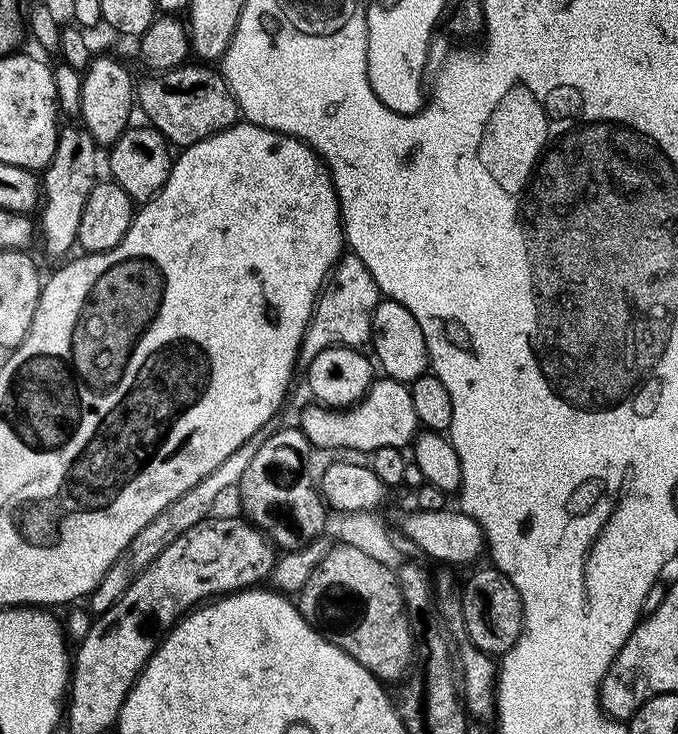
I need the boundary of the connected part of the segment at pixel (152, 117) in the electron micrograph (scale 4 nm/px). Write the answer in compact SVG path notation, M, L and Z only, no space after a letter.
M188 62L166 72L149 75L149 80L139 81L138 108L148 115L147 123L165 137L169 145L183 150L197 144L207 136L231 128L238 120L238 109L228 81L212 66Z

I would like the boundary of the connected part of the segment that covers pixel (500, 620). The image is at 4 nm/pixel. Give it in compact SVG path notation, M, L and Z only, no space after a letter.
M495 566L477 567L468 581L463 581L460 594L460 619L462 629L468 637L467 643L478 650L487 652L493 658L503 657L505 652L518 642L524 629L524 607L518 590L514 590L514 582L505 572L498 571Z

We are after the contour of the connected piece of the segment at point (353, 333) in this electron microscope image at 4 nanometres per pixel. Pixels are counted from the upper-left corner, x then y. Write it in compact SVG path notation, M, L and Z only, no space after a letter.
M351 254L341 255L329 272L320 295L316 297L316 307L312 309L312 318L300 343L299 363L307 366L327 348L367 349L372 342L372 315L381 299L381 290L374 282L374 274L366 270L366 262Z

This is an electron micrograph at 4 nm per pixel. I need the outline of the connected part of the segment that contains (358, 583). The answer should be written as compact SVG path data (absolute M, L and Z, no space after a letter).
M337 543L329 551L322 562L306 578L306 586L298 594L298 607L300 612L334 646L338 646L354 662L358 662L372 676L381 682L388 680L405 679L404 671L409 671L414 660L414 637L412 627L408 625L408 613L404 610L404 594L400 590L400 584L396 580L396 572L386 569L382 563L374 561L366 553L357 547Z

